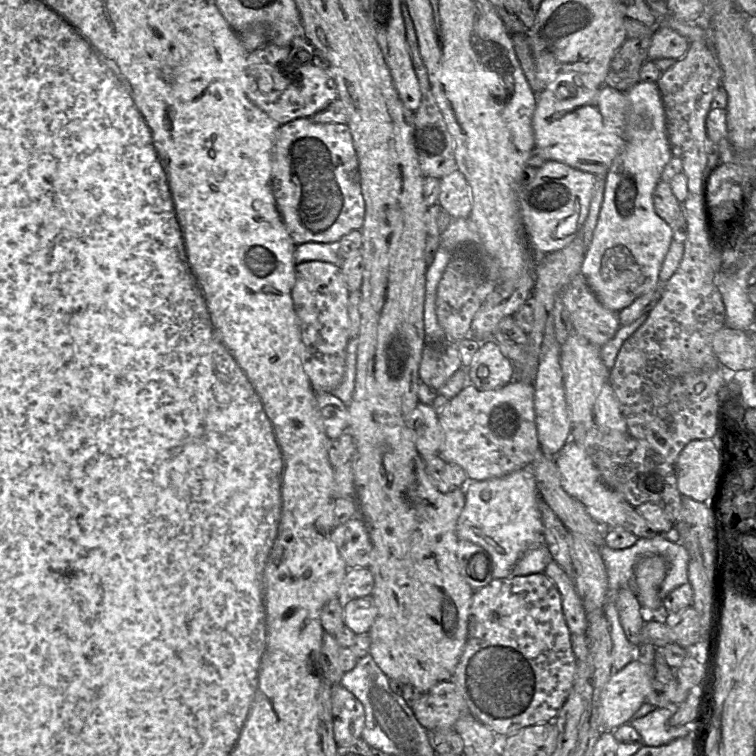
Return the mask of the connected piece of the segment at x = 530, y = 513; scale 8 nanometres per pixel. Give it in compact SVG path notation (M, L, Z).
M523 467L503 477L470 481L464 488L465 505L456 524L457 536L488 553L493 579L507 578L524 553L545 544L533 470Z

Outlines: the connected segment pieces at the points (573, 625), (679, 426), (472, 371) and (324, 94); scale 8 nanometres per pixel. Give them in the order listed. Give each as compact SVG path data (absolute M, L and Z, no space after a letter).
M554 560L543 573L559 590L563 614L570 632L585 635L588 629L587 615L571 577Z
M702 41L691 42L690 45L689 45L689 49L688 49L686 55L683 58L677 60L675 62L675 64L672 65L669 69L667 69L666 71L662 72L660 78L657 81L657 86L658 86L659 91L661 93L661 97L662 97L662 101L663 101L663 105L664 105L664 109L665 109L666 129L667 129L669 143L670 143L670 146L671 146L671 152L672 152L673 156L676 156L676 157L678 157L678 158L680 158L682 160L682 163L683 163L682 172L684 172L686 174L687 179L688 179L688 195L687 195L686 200L682 203L683 210L684 210L684 215L685 215L687 223L688 223L688 237L687 237L686 241L684 242L684 253L683 253L683 257L682 257L682 260L680 262L680 265L679 265L678 269L671 276L671 278L667 281L667 283L664 284L662 296L661 296L660 300L658 301L658 303L655 305L655 307L648 314L648 318L646 319L646 321L644 322L644 324L630 338L628 338L623 343L623 345L622 345L622 347L621 347L621 349L620 349L618 355L617 355L615 365L613 366L613 368L611 370L611 385L612 385L615 397L616 397L618 403L619 403L622 415L623 415L625 421L626 421L628 433L631 436L635 437L635 438L647 441L647 443L651 446L651 448L658 455L660 455L667 463L669 463L671 465L674 465L674 466L675 466L675 462L677 460L677 457L678 457L679 453L684 448L684 446L687 443L689 443L690 441L695 440L695 439L712 439L715 436L716 436L716 439L717 439L717 436L719 434L719 431L720 431L720 428L721 428L721 425L722 425L722 421L723 421L723 418L724 418L724 413L725 413L725 401L722 404L721 397L720 397L720 392L722 390L725 390L725 373L734 373L735 372L735 371L726 371L721 366L721 364L719 363L718 358L717 358L717 356L716 356L716 354L715 354L715 352L713 350L713 347L712 347L713 335L726 325L726 309L725 309L725 306L724 306L724 303L723 303L723 300L722 300L722 296L721 296L720 292L719 292L719 290L718 290L718 288L716 286L716 278L717 278L718 272L715 270L715 262L717 262L717 258L716 258L714 249L711 246L710 241L709 241L710 236L711 236L711 230L712 230L713 224L710 222L709 216L708 216L706 188L707 188L708 178L712 174L710 173L711 166L708 167L708 154L706 152L706 140L708 139L707 132L706 132L706 118L707 118L707 115L708 115L709 111L711 110L711 103L713 101L715 93L717 92L717 90L720 87L722 87L721 83L722 83L722 69L721 69L721 66L720 66L720 64L719 64L719 62L717 60L717 57L707 47L706 43L702 42Z
M495 340L480 342L481 346L468 369L468 380L480 390L495 390L513 380L511 361L501 352Z
M306 38L295 39L291 46L266 44L249 52L243 89L252 103L281 125L296 118L311 118L338 99L328 63Z

